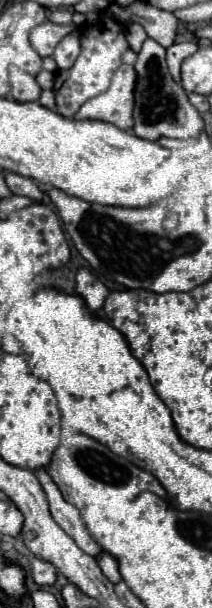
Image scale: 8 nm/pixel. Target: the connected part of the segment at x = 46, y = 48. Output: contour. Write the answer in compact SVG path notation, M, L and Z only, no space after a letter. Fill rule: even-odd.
M44 21L42 25L32 29L30 43L38 55L52 55L56 49L56 43L72 31L74 31L74 25L56 25L56 23Z

